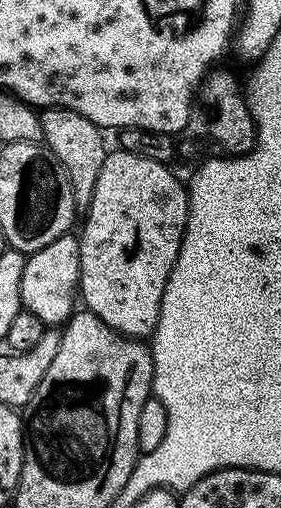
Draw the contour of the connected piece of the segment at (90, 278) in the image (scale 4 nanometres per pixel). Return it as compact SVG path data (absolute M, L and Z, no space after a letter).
M120 147L106 152L103 159L103 168L99 170L99 179L95 179L95 195L91 195L91 203L89 208L84 210L83 217L85 222L81 225L81 233L79 232L79 271L81 272L81 280L79 282L79 301L88 312L100 319L107 327L111 327L116 333L122 333L125 337L136 337L138 339L152 338L153 332L157 329L157 320L159 319L159 311L163 303L163 291L167 287L167 279L173 270L175 259L179 255L179 247L181 240L185 234L185 224L187 223L187 215L189 214L189 195L183 181L180 181L172 172L170 166L163 163L155 163L155 159L143 159L143 155L135 155L128 153L126 149Z

